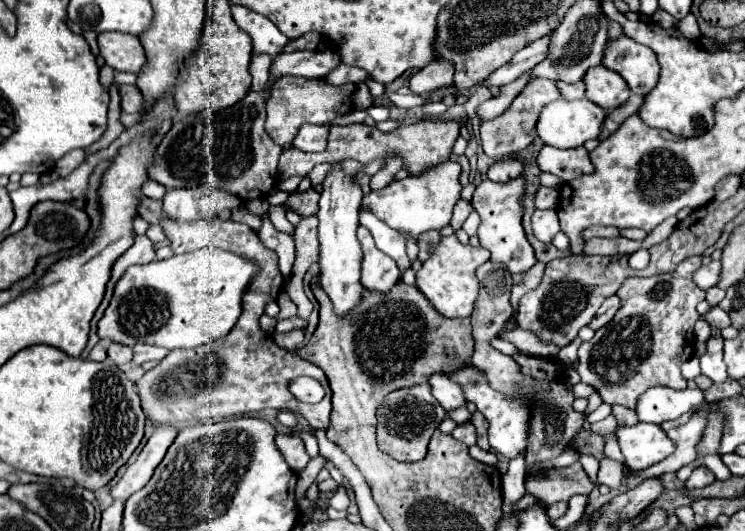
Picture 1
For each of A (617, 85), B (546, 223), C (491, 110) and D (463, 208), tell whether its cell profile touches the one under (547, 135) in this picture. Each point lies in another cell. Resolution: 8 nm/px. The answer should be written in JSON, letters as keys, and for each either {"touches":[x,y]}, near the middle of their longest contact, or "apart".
{"A":{"touches":[596,104]},"B":"apart","C":"apart","D":"apart"}

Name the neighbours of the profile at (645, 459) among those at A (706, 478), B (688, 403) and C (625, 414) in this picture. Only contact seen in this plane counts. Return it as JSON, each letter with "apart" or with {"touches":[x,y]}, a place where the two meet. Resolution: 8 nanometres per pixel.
{"A":"apart","B":{"touches":[649,422]},"C":{"touches":[628,425]}}

